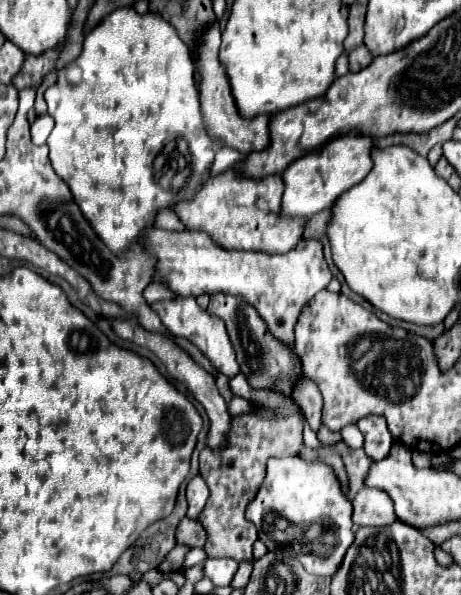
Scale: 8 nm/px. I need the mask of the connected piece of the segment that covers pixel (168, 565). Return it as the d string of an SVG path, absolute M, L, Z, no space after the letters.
M176 545L176 547L164 557L164 561L158 565L158 571L162 571L162 573L176 571L176 569L182 565L182 559L184 559L186 553L188 553L188 549L180 549L180 545Z

